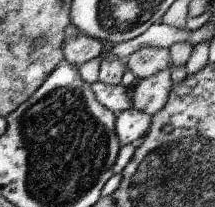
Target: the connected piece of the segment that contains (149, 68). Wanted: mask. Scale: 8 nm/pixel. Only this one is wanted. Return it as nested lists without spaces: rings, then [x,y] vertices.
[[[143,47],[136,50],[127,59],[127,68],[134,73],[137,81],[146,80],[160,70],[171,66],[170,48]]]

